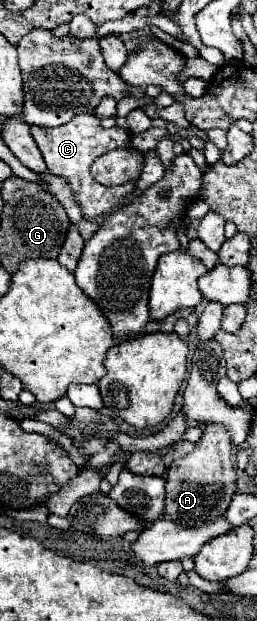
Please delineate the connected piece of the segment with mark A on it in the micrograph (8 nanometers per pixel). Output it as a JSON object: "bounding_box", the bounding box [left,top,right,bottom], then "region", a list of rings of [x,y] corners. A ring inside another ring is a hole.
{"bounding_box":[166,423,238,527],"region":[[[208,423],[194,451],[172,461],[166,473],[166,517],[186,527],[200,527],[218,515],[224,515],[230,499],[236,495],[238,467],[234,457],[234,443],[230,431],[220,423]],[[202,473],[202,481],[198,481]]]}

